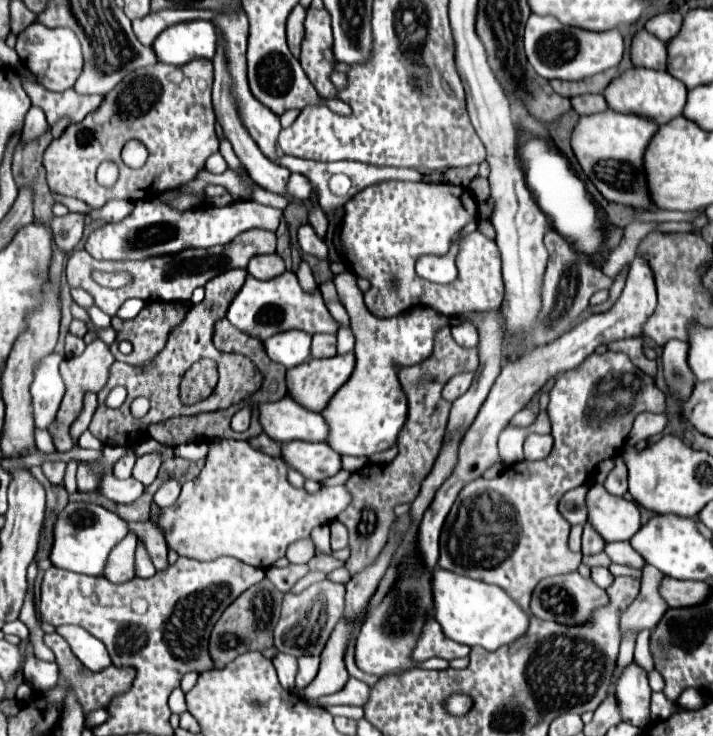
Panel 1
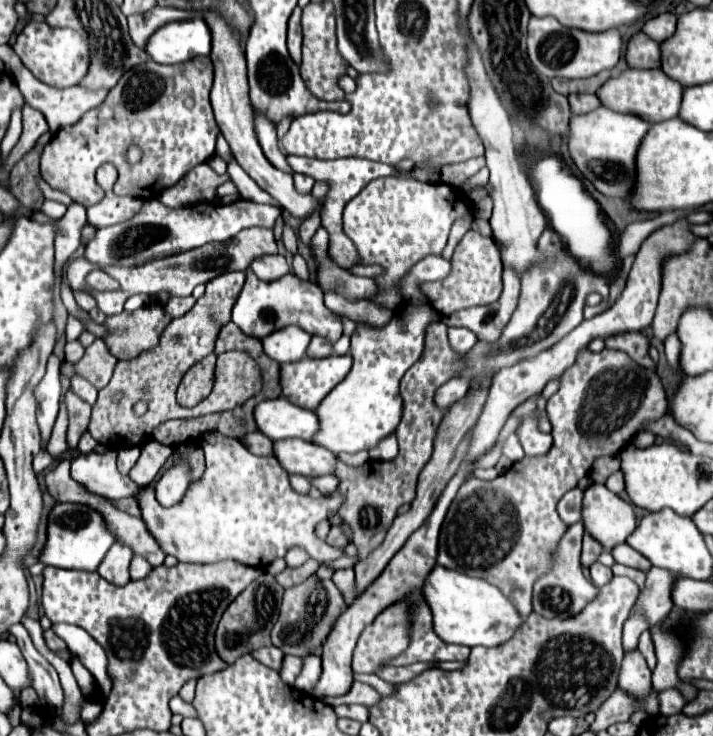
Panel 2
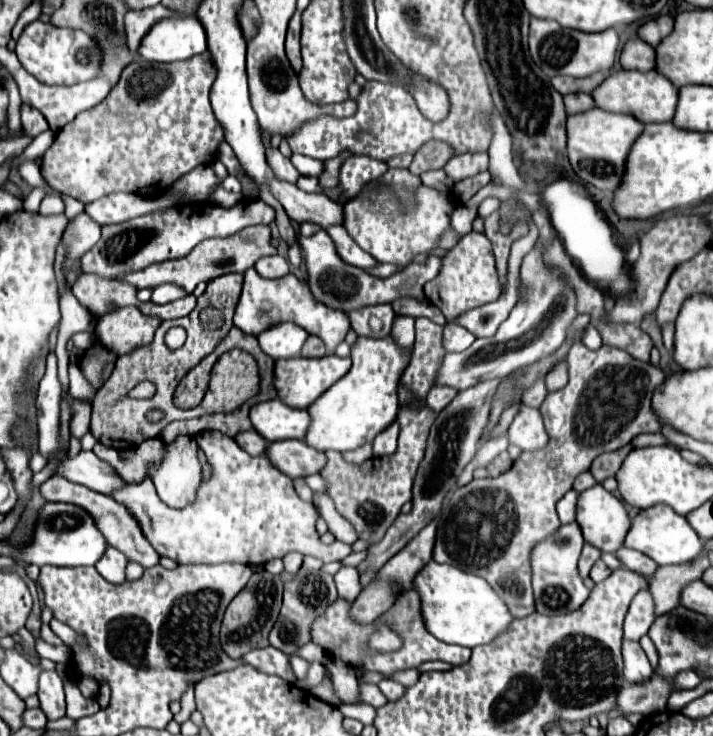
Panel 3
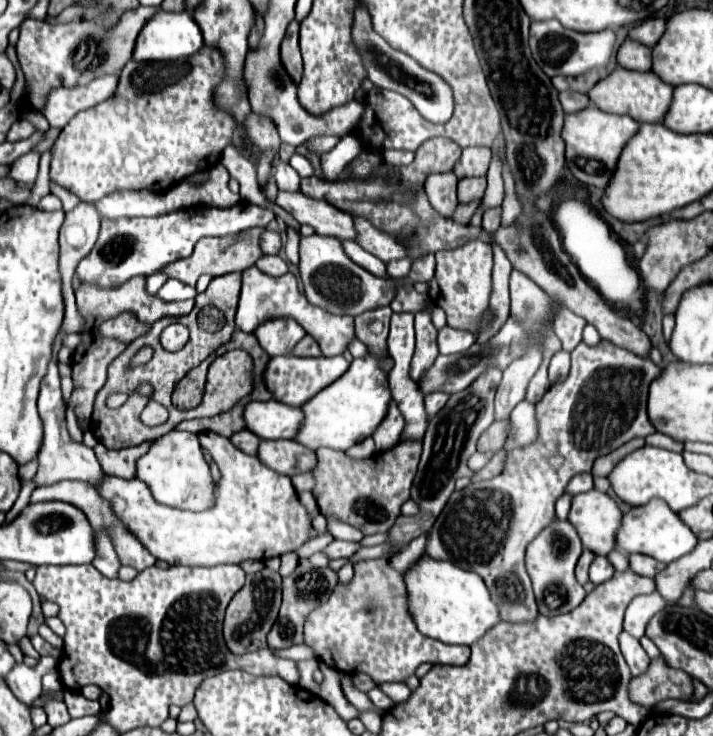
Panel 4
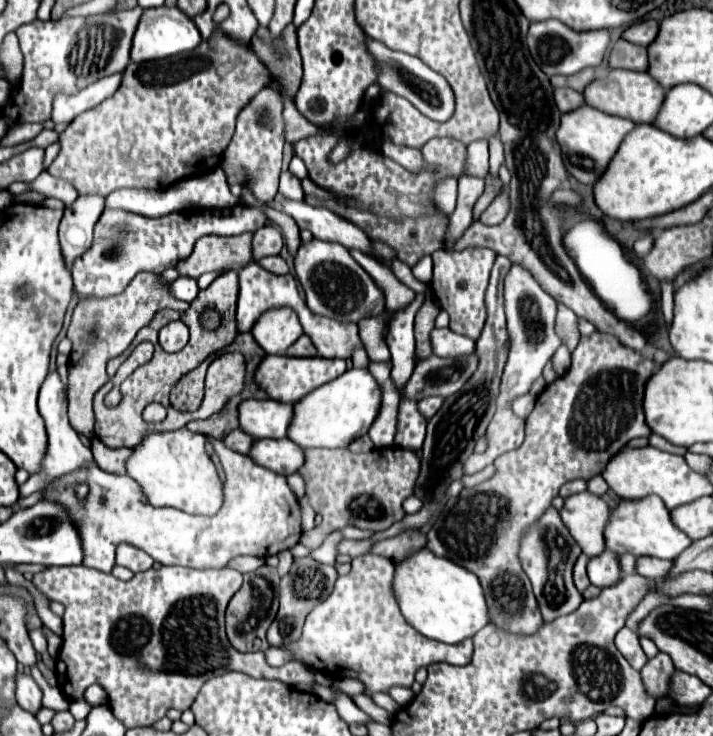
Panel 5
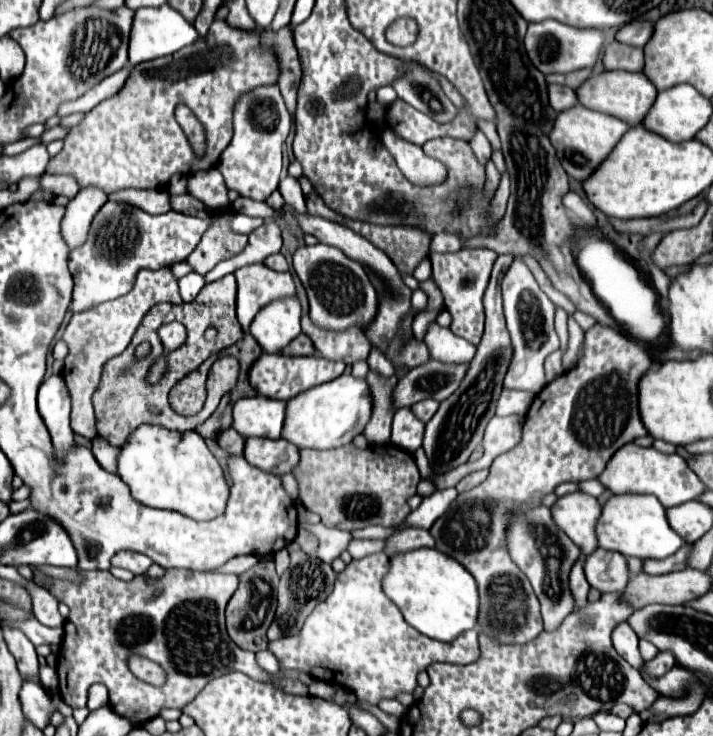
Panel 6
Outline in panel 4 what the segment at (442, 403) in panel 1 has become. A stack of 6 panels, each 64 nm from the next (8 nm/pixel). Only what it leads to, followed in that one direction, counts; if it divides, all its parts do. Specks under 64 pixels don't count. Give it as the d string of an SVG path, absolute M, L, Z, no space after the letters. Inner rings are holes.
M426 308L426 312L420 312L416 316L416 352L414 352L412 370L410 370L412 380L418 380L432 366L436 356L438 356L436 328L430 318L430 308ZM406 440L386 452L376 452L364 460L354 460L346 452L318 448L316 466L310 470L314 478L314 500L324 514L328 510L340 522L356 526L364 534L388 532L400 516L400 506L410 498L412 480L418 470L422 442Z

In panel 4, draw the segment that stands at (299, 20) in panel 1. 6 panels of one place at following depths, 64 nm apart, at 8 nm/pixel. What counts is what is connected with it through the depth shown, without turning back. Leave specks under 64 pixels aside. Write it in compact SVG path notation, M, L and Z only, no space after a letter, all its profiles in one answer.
M294 20L288 26L286 36L284 36L282 44L280 44L282 66L286 68L286 72L294 80L294 84L298 84L300 78L302 78L302 56L300 56L300 48L298 48L298 28L300 28L300 24Z

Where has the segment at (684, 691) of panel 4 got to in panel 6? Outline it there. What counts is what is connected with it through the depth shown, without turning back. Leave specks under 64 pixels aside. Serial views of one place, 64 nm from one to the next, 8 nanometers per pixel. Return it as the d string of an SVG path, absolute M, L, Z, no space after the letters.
M658 652L658 656L656 656L654 660L646 662L646 670L648 670L648 674L652 674L652 676L662 676L662 674L666 674L674 664L676 664L676 660L674 660L674 654L672 654L672 652Z

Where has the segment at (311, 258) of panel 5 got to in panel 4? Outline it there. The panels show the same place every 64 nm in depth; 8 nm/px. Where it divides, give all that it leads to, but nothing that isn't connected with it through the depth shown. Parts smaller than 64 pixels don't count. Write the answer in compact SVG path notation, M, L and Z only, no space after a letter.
M300 235L300 262L298 262L298 270L300 270L300 278L304 284L304 294L310 300L310 304L330 312L330 314L348 314L348 316L358 316L366 310L374 310L380 306L388 306L390 300L394 298L394 282L390 284L390 280L382 280L382 278L374 278L370 272L366 272L364 268L358 268L358 264L354 264L344 252L342 252L342 244L340 240L334 240L330 236L308 236L308 238Z

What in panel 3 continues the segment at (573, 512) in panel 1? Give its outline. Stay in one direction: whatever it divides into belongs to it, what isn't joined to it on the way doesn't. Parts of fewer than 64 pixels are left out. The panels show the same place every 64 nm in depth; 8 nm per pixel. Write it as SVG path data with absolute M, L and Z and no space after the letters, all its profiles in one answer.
M570 490L562 496L562 500L556 504L556 510L558 510L558 518L562 524L566 522L572 522L574 520L574 510L576 510L576 500L578 500L578 492Z

